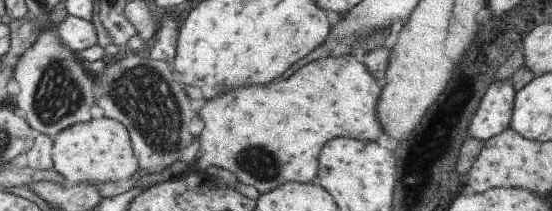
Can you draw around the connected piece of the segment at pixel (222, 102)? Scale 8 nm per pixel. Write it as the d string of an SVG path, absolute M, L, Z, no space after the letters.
M336 53L336 55L330 55L326 59L318 59L318 61L310 61L306 65L302 65L300 69L296 69L292 75L284 77L284 79L276 79L274 83L270 85L264 85L264 87L242 87L242 89L232 89L220 97L214 97L210 101L206 101L206 107L202 109L200 113L200 119L198 119L198 137L200 137L200 153L196 157L196 163L192 169L198 169L202 173L206 173L206 169L212 165L212 167L222 167L222 169L228 169L232 173L238 175L240 183L246 183L250 187L256 187L262 193L268 193L284 183L312 183L316 181L316 175L318 175L318 155L320 155L320 149L324 147L324 143L328 143L330 139L358 139L358 141L376 141L376 137L384 131L380 131L380 125L378 125L378 119L376 119L376 99L378 99L378 93L380 93L380 83L370 75L370 71L366 69L366 65L362 65L356 57L352 57L350 53Z

